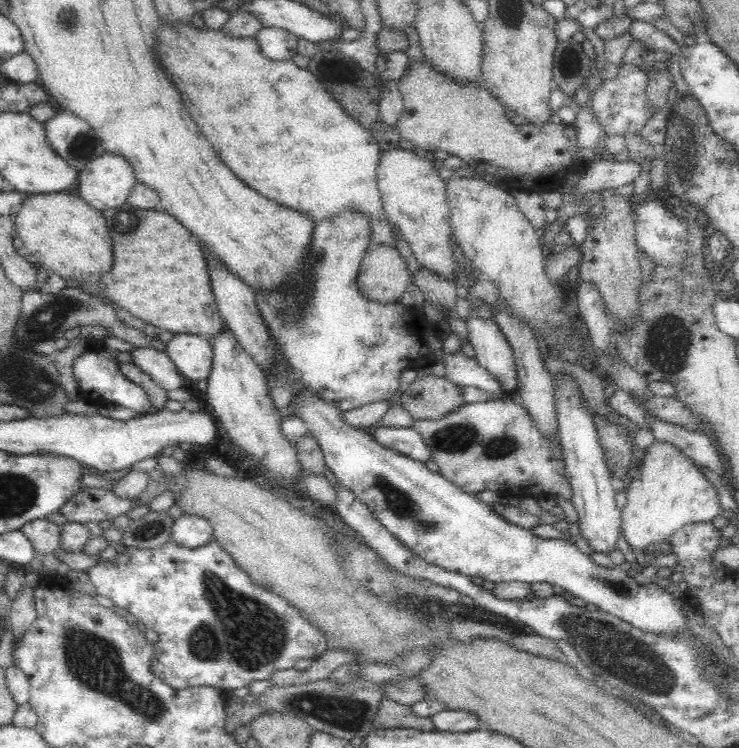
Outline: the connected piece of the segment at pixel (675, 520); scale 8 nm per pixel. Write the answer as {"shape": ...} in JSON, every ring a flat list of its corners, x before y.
{"shape":[[655,440,650,447,646,447,645,456,641,459,636,475,631,483,624,487,628,503,621,509,622,536,625,537,630,548,648,549,649,544,667,542,670,535,688,523,711,521,723,510,720,507,720,496,716,487,698,469,698,465,682,452,680,447,668,441]]}

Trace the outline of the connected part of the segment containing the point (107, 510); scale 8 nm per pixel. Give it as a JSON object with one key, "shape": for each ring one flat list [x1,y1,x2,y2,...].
{"shape":[[82,485,58,513,66,516,67,522,101,523,131,511,135,508,135,500,121,498,114,491]]}

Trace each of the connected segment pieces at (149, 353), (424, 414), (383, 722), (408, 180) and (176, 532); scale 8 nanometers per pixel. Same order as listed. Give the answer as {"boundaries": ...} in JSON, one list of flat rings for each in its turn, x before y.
{"boundaries":[[[134,345,134,349,130,352,133,364,150,375,156,384,167,391,182,388,184,378,166,352,158,351,149,346]],[[445,376,417,377,399,393,399,402,413,419,438,420,464,406,462,388]],[[383,699,380,709,373,722,375,729,382,728,414,728,423,732,435,731,435,725,430,717,417,716,411,706]],[[397,147,380,153,376,176,388,222,398,227,418,263,456,282,455,272,460,268,454,262,451,250,451,241,455,242,455,238,450,227,446,182,438,174,433,162,416,155,414,151]],[[184,513,172,526,172,540,186,548,198,548,212,541,212,523,196,514]]]}

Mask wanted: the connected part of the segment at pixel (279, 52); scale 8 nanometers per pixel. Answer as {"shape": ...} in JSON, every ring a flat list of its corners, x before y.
{"shape":[[262,27,256,34,260,51,270,60,290,60,298,54,297,36,280,27]]}

